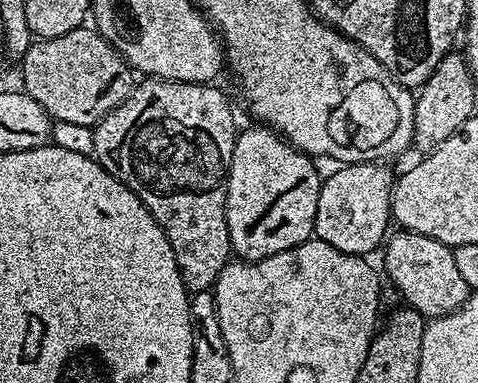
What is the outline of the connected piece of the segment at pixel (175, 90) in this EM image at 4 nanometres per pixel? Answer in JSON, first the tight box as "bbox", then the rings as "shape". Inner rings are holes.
{"bbox":[93,78,239,293],"shape":[[[146,78],[134,86],[129,94],[111,113],[107,113],[93,127],[93,155],[107,173],[111,173],[123,185],[127,185],[143,201],[143,205],[155,217],[155,221],[163,229],[167,241],[171,241],[171,249],[175,253],[175,261],[179,265],[179,273],[183,277],[185,290],[190,293],[210,290],[216,284],[219,273],[231,261],[229,234],[227,233],[227,217],[225,216],[225,198],[227,197],[227,181],[229,180],[229,166],[233,160],[235,141],[239,134],[239,127],[233,124],[233,107],[229,99],[217,88],[217,85],[207,83],[178,83],[175,79]]]}

